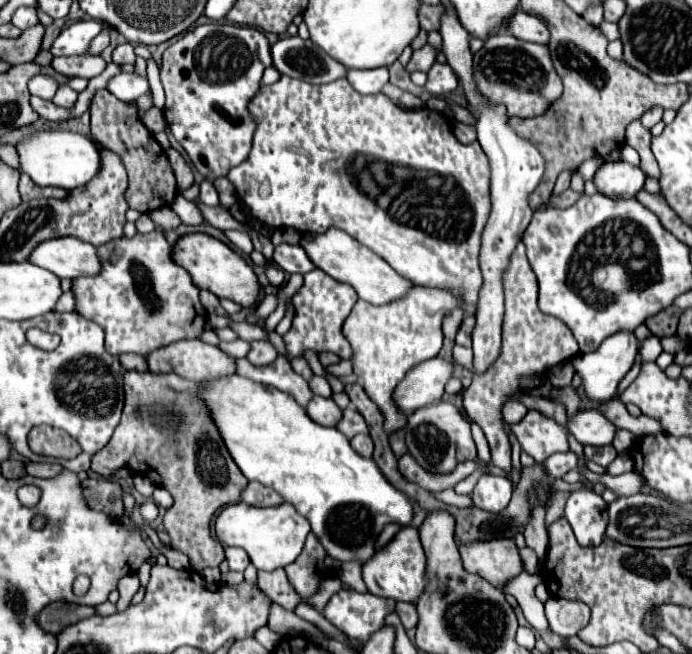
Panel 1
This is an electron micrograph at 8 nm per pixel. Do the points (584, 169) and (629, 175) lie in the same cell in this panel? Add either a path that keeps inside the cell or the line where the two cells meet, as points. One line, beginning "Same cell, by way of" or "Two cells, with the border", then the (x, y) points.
Two cells, with the border (592, 180), (595, 177), (597, 170), (604, 164), (606, 160)

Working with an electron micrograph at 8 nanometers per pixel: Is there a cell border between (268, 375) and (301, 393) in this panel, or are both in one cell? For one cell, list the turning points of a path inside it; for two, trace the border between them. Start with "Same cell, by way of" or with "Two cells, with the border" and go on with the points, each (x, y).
Same cell, by way of (285, 383)

